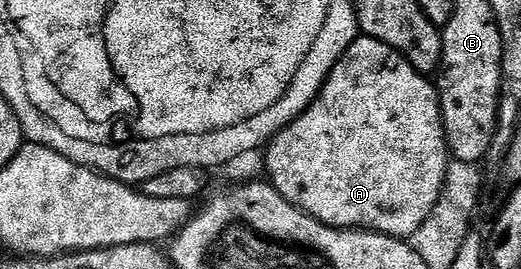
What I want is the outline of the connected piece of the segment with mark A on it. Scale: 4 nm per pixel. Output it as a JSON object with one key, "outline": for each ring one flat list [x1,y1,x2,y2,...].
{"outline":[[359,35,347,47,347,51,335,63,328,77,325,78,325,86,318,92,317,98,300,113,286,129,281,130,272,141,268,142,265,153,265,169,269,172,268,184,283,195,297,209,302,209,307,215,311,215,317,221,330,225,333,229,355,229,371,233,386,233,389,237,409,239,431,215,435,203,439,199,439,191,443,187,445,168,451,160,449,147,445,143,445,124,441,122,441,102,437,96,434,82,426,74,415,71,411,63,407,63,405,57,398,55,394,49,379,43,379,39]]}

